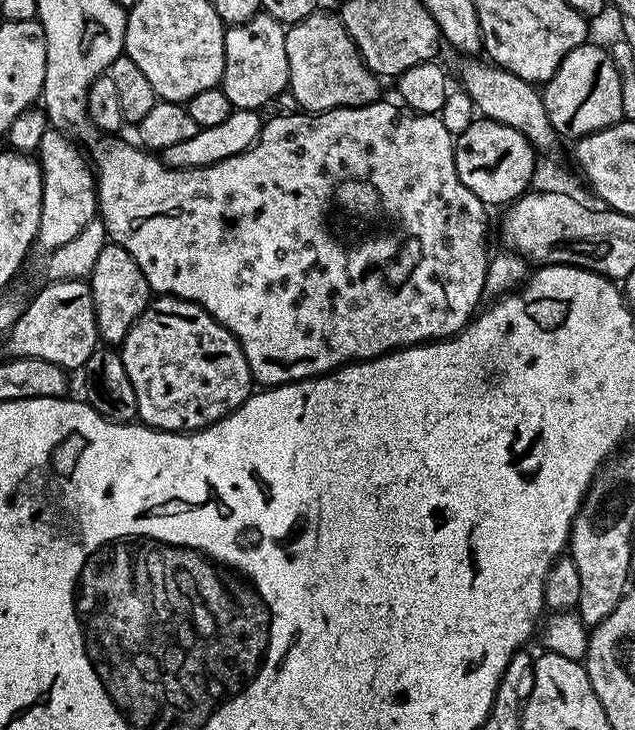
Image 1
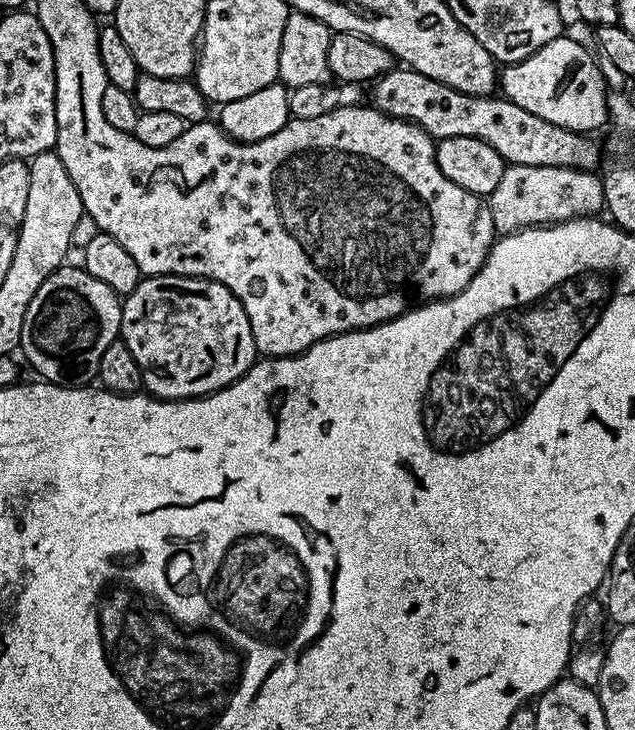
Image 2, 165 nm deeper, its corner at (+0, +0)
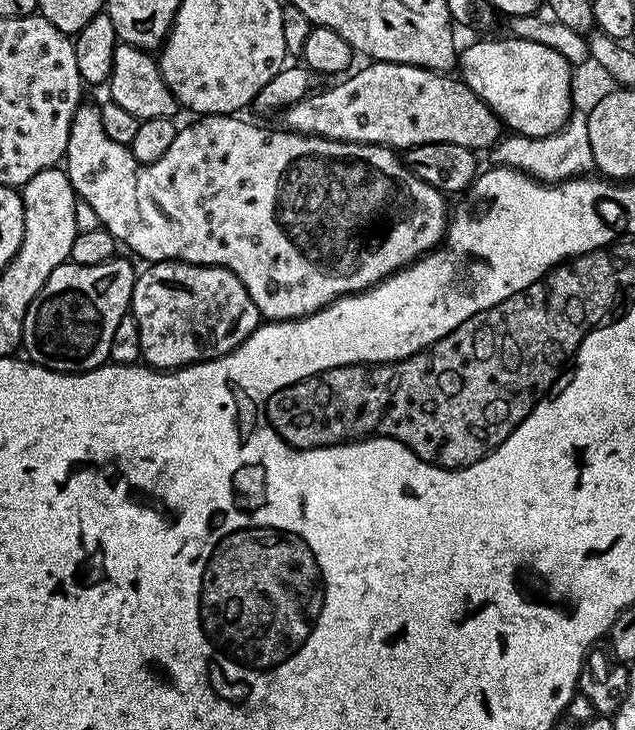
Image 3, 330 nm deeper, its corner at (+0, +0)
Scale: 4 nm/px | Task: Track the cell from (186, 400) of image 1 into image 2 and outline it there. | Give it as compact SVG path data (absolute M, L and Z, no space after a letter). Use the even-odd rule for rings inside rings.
M144 276L138 287L123 297L119 339L124 340L140 367L143 391L160 400L209 396L242 378L258 359L250 318L246 318L242 302L226 286L200 276Z

